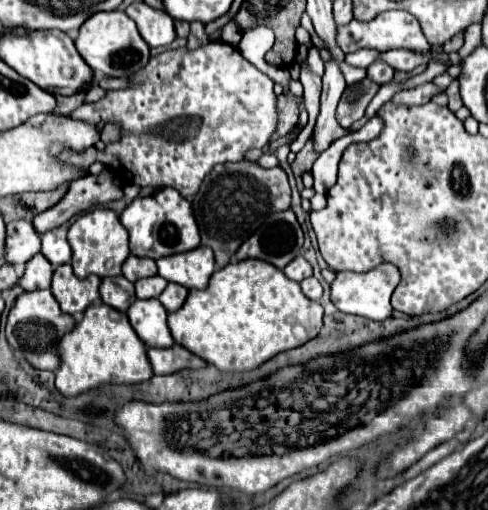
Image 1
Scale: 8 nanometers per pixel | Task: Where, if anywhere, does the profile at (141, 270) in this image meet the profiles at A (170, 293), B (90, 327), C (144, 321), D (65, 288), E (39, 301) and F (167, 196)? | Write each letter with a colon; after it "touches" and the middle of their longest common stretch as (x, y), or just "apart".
A: apart
B: apart
C: apart
D: apart
E: apart
F: touches (142, 256)

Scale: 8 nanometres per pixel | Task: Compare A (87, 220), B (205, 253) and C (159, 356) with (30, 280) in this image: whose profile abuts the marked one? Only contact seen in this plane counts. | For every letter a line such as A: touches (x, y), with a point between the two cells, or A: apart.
A: apart
B: apart
C: apart

